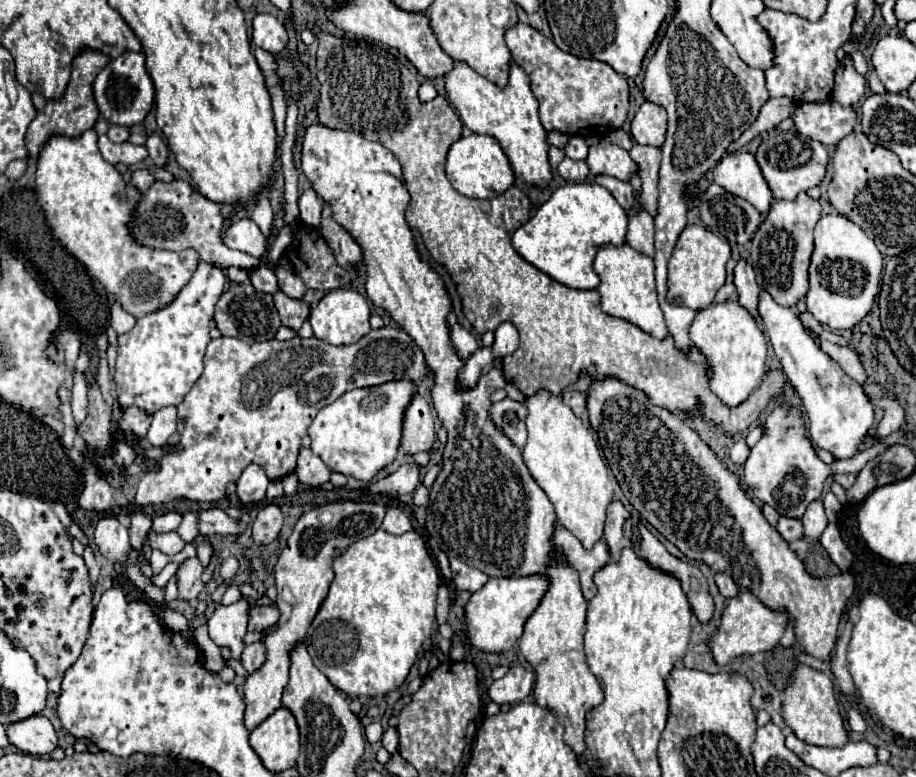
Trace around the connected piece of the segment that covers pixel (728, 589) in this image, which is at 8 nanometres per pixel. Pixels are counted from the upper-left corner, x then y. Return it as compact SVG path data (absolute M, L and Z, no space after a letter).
M715 573L715 583L717 583L723 597L735 597L739 593L739 587L731 579L731 575L727 575L727 573Z

